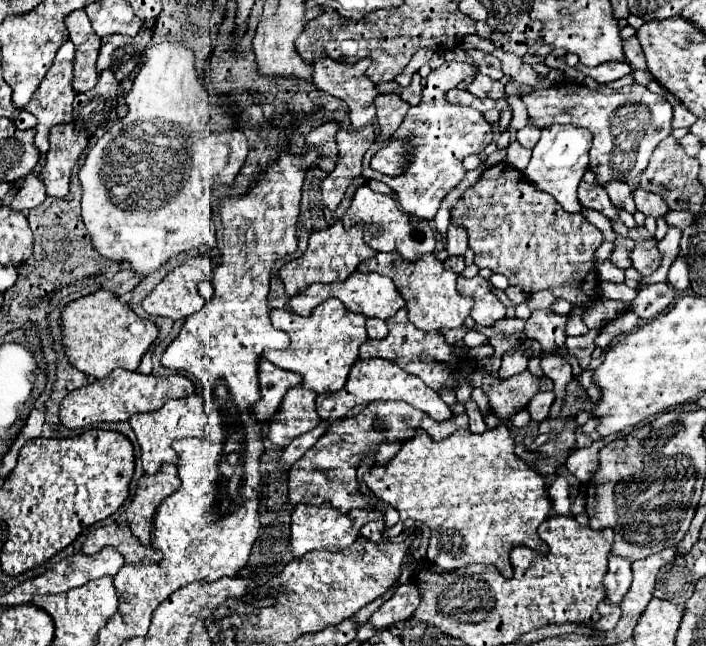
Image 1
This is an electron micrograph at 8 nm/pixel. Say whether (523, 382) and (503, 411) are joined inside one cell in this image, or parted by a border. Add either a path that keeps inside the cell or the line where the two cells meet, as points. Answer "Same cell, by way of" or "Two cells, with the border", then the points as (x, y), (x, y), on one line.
Same cell, by way of (517, 398)

